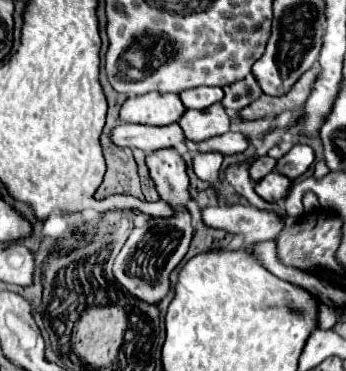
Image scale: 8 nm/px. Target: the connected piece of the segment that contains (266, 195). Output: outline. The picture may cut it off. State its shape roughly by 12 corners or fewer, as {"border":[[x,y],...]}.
{"border":[[272,171],[254,189],[268,203],[282,201],[292,179]]}

